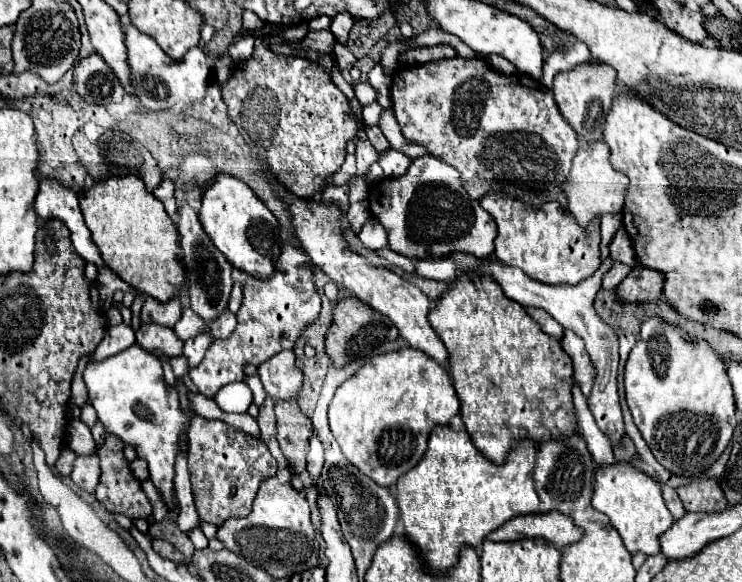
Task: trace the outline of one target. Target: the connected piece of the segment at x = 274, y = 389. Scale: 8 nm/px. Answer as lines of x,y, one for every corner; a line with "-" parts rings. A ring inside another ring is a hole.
282,350
274,358
258,366
258,376
264,390
278,400
296,400
302,390
302,370
294,364
296,356
292,350

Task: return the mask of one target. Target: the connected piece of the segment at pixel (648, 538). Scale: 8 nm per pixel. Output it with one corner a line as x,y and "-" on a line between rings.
628,462
598,464
594,470
594,492
592,506
610,518
610,524
622,536
622,542
628,552
658,554
658,536
672,526
672,516
664,504
660,482
648,474
636,470

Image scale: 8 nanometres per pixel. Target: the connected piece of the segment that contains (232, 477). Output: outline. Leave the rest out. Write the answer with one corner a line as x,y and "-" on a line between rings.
198,414
194,416
188,434
188,470
200,518
220,526
228,518
242,518
250,514
260,482
276,474
276,460
268,452
268,446
240,428
228,426
222,420
206,420

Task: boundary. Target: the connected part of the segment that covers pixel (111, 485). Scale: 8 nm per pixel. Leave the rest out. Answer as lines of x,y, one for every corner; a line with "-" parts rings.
108,434
106,444
100,446
98,456
100,456
100,468
102,468
102,476
100,476
100,484
96,486
96,498
98,502
108,510
108,512
120,512
128,518
146,518
152,514
150,510
150,502
144,496
140,482
130,474
128,470
128,462
122,456
122,448
124,444
118,442
118,438
114,438
112,434

